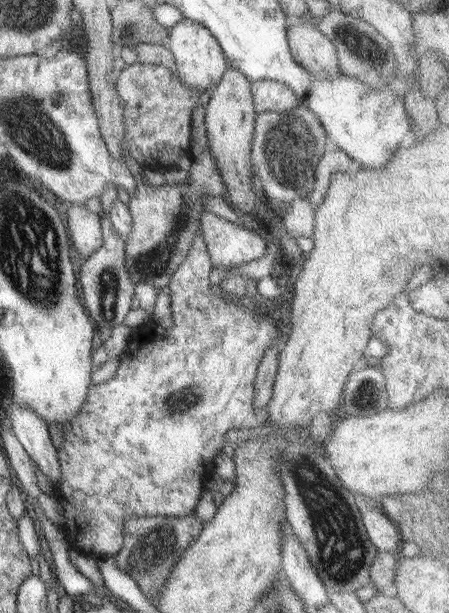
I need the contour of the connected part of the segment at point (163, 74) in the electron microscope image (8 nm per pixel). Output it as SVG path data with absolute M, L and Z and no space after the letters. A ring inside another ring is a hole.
M135 62L126 64L122 70L117 71L115 84L116 92L120 96L122 110L124 110L124 142L128 153L140 165L157 169L160 166L177 164L178 158L188 154L190 148L190 132L192 132L192 111L199 103L198 90L190 89L184 85L172 69L162 64L142 64Z

